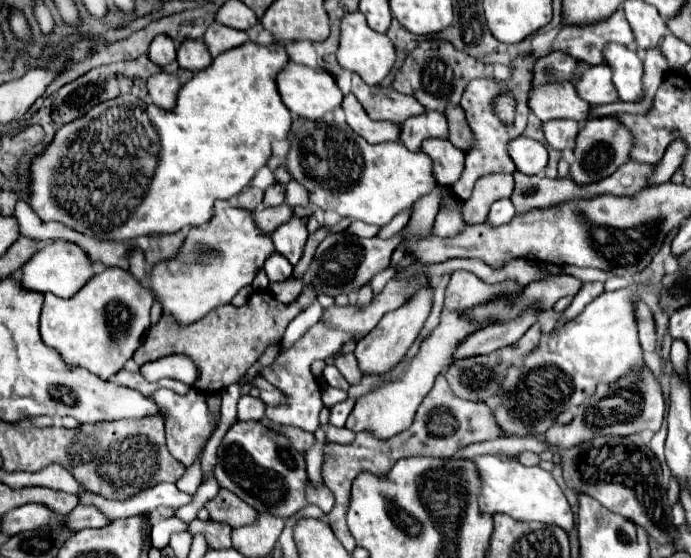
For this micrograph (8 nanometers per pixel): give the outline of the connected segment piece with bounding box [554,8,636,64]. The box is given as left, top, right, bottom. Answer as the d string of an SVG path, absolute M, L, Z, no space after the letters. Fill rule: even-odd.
M622 8L616 10L608 20L590 24L590 26L564 26L554 42L554 50L562 50L572 54L574 58L590 64L604 62L604 48L610 44L622 44L628 48L636 46L634 34L630 30L628 20L624 18Z

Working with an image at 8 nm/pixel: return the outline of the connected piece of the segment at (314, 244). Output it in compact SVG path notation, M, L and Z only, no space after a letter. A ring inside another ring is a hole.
M322 227L308 237L304 247L303 256L298 264L296 264L296 270L294 270L294 274L296 274L296 276L304 276L304 272L306 272L306 268L309 267L316 248L318 247L320 242L324 240L327 234L328 230L326 229L326 227Z

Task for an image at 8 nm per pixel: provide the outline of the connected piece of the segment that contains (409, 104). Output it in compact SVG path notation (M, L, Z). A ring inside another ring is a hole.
M352 74L352 94L362 102L372 120L390 120L402 124L412 116L424 114L424 106L416 98L408 98L392 88L368 86L358 74Z

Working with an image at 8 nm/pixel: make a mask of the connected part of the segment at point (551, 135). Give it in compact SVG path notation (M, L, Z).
M544 122L544 134L546 142L554 150L574 150L576 148L576 136L578 136L578 124L576 122Z

